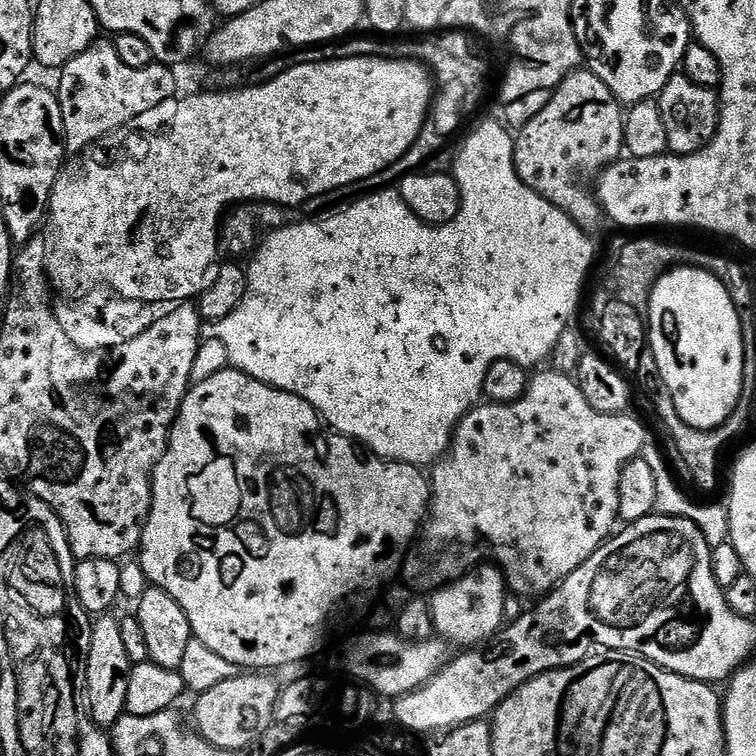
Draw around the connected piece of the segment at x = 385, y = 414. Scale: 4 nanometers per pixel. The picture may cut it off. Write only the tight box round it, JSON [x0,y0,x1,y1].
[214,120,596,466]

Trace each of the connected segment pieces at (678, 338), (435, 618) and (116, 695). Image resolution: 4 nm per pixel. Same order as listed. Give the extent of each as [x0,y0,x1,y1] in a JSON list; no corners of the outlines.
[[646,266,744,430],[428,566,506,650],[82,614,133,726]]

